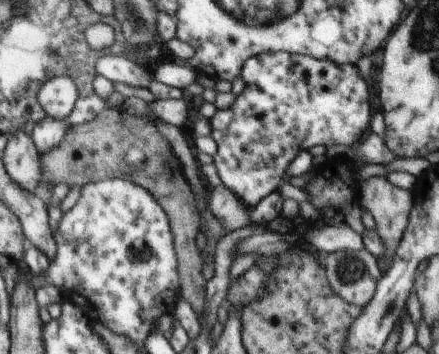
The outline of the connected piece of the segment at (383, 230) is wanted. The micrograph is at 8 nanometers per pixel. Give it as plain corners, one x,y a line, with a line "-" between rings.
370,177
359,184
359,194
356,196
359,205
365,208
376,222
376,232
383,240
385,248
385,257
378,257
377,263
383,274
389,269
396,249
402,240
406,225
409,221
409,214
413,207
412,189
388,182
384,177

